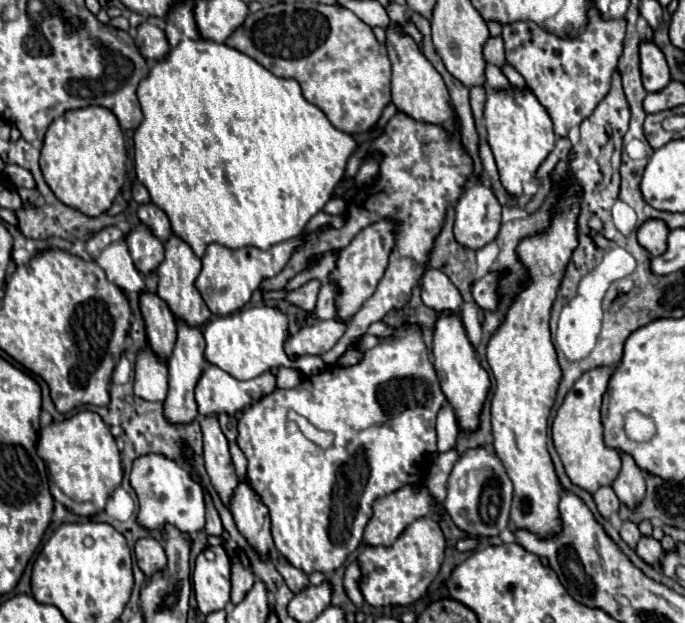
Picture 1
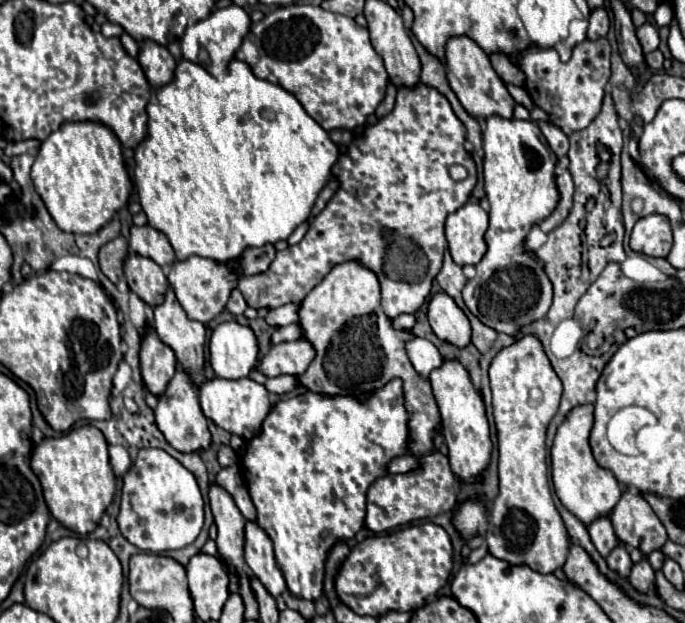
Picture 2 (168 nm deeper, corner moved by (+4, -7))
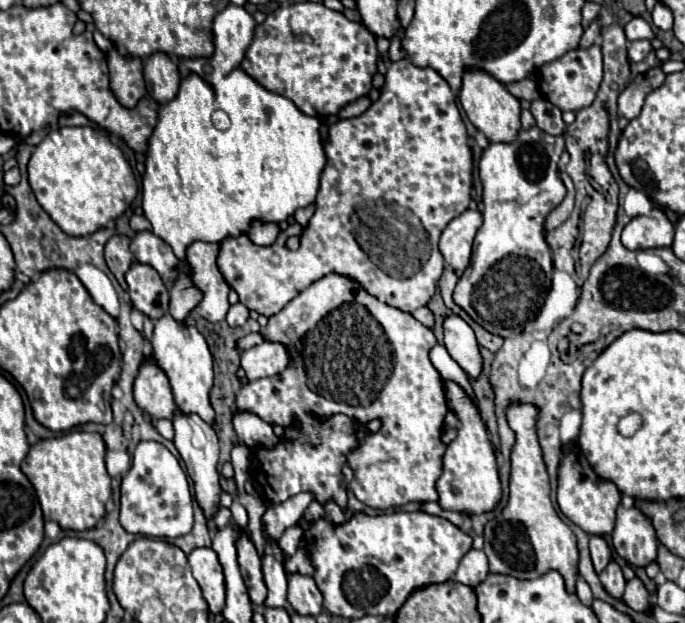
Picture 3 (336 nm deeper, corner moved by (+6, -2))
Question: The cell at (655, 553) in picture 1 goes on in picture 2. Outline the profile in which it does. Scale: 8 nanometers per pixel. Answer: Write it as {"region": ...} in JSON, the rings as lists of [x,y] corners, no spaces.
{"region":[[[644,558],[644,560],[640,560],[634,568],[632,568],[632,574],[630,574],[630,584],[638,590],[638,592],[648,592],[648,588],[650,588],[650,584],[654,582],[654,570],[650,568],[650,564],[648,564],[648,560]]]}

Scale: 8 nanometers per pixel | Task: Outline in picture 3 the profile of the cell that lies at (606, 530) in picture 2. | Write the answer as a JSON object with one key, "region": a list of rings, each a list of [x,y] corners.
{"region":[[[600,535],[590,537],[590,553],[592,553],[592,563],[594,563],[596,573],[600,573],[606,567],[606,563],[612,559],[610,545]]]}

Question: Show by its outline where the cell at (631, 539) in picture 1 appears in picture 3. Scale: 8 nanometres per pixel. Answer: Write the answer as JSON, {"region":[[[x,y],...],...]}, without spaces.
{"region":[[[612,559],[612,561],[606,565],[606,569],[600,573],[600,581],[602,581],[602,585],[606,587],[606,591],[608,591],[612,597],[620,599],[620,595],[624,593],[626,579],[624,579],[624,575],[622,575],[622,567],[620,567],[614,559]]]}

